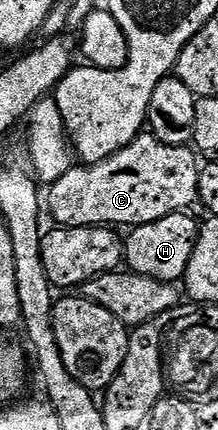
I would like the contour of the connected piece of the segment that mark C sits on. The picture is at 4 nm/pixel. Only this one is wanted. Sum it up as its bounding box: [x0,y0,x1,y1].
[49,132,201,228]

